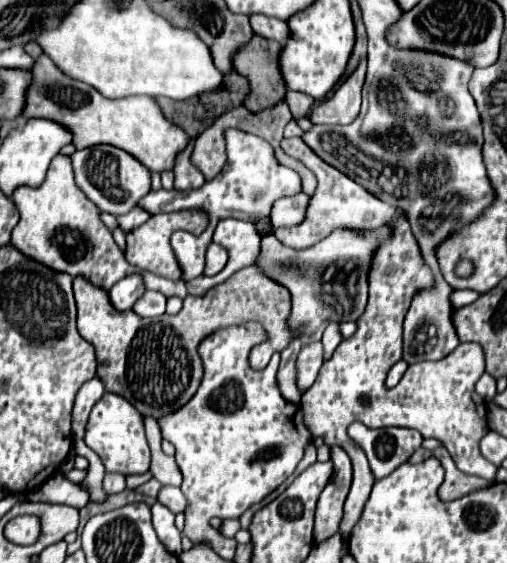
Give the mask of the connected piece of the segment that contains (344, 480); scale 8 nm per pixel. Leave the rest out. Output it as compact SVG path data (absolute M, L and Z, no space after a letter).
M333 445L331 447L331 463L333 463L333 477L329 479L327 487L323 489L317 501L317 515L315 515L315 541L325 541L339 531L339 523L343 517L343 503L347 499L351 487L351 459L345 449Z

